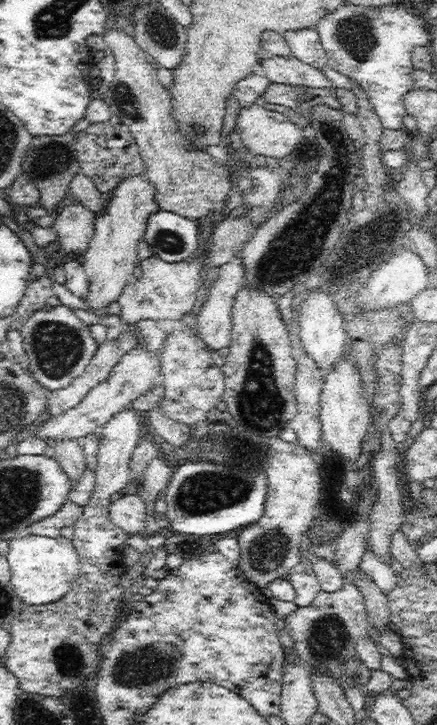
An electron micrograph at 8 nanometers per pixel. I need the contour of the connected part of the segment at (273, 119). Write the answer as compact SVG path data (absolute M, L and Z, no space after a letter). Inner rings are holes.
M257 103L241 108L235 121L235 129L239 132L242 144L262 162L275 162L288 157L294 146L304 140L301 129L296 127L283 113L268 110Z

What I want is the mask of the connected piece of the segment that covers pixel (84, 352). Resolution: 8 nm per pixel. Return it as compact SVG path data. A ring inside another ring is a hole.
M44 305L28 318L28 320L19 328L23 337L23 345L30 362L30 373L47 390L54 391L64 388L71 384L77 376L84 374L88 364L95 356L99 345L88 331L89 326L84 324L71 308L66 306L47 306Z

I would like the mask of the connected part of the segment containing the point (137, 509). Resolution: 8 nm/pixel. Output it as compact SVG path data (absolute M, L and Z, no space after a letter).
M132 494L123 495L109 509L111 521L129 535L139 534L144 530L147 513L143 499Z

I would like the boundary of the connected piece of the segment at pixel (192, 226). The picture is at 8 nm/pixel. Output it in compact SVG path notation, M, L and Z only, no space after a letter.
M158 211L148 218L145 241L154 256L164 262L182 262L198 250L198 224L168 211Z

